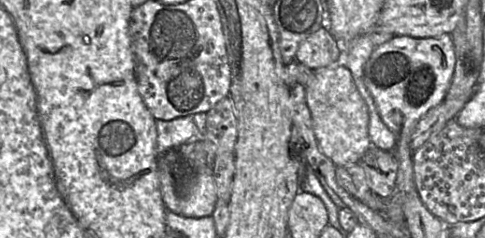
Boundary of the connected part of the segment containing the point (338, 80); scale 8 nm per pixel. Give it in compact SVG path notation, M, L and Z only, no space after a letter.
M338 63L314 70L305 92L314 134L322 152L336 166L359 163L372 146L368 135L369 114L349 69L343 63Z

